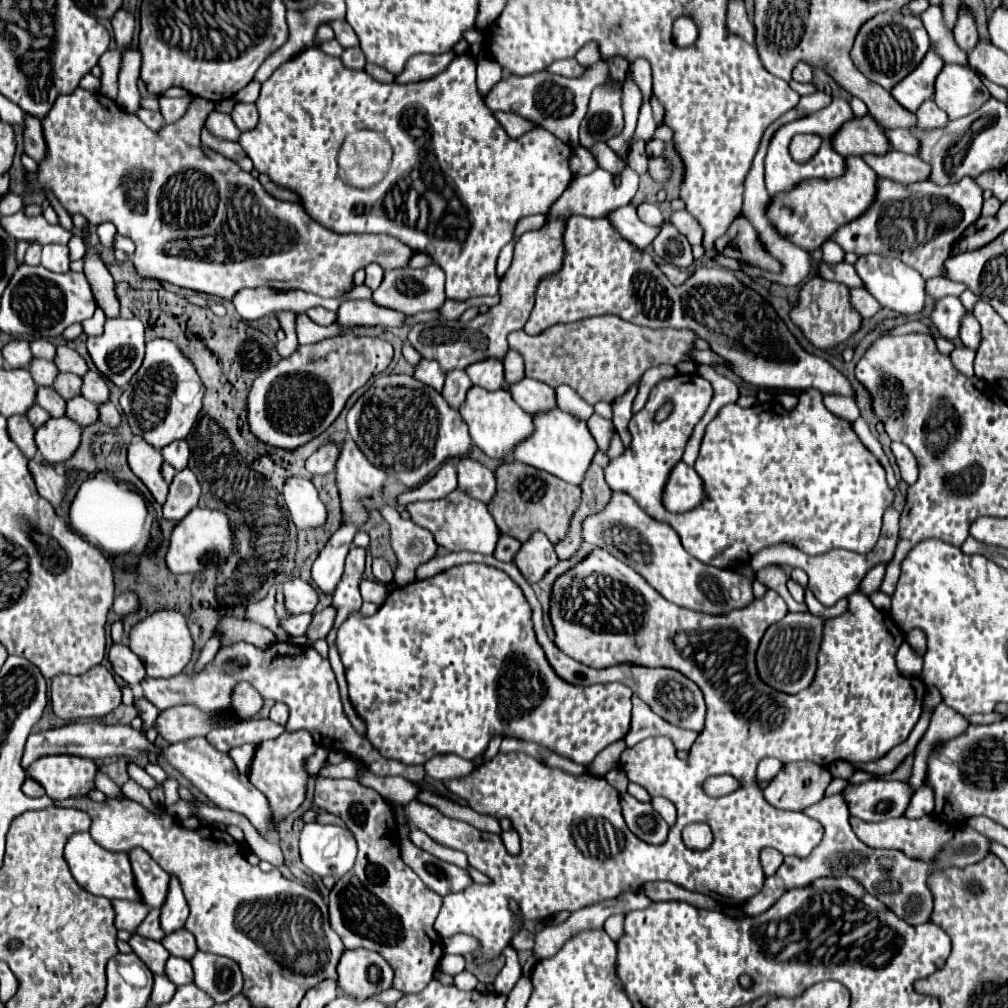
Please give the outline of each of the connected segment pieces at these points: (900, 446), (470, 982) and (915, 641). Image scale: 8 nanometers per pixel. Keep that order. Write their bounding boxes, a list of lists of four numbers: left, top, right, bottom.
[[890,443,918,485],[454,971,478,991],[906,629,926,655]]

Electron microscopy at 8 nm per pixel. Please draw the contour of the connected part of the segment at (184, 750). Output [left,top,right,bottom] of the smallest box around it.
[166,737,276,839]

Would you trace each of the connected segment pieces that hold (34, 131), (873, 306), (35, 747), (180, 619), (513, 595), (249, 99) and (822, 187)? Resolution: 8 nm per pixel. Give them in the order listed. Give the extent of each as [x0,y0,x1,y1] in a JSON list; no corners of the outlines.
[[24,115,46,163],[850,289,880,317],[22,721,160,769],[128,609,192,677],[336,563,632,765],[236,81,260,103],[770,157,878,251]]

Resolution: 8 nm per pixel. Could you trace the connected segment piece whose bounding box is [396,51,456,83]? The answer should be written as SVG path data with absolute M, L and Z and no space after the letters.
M452 51L442 53L442 55L412 55L402 73L396 75L398 83L414 83L414 81L422 81L422 79L430 79L434 75L438 75L438 71L444 71L448 67L448 63L454 59L456 55Z

